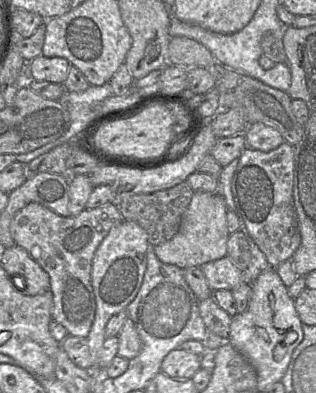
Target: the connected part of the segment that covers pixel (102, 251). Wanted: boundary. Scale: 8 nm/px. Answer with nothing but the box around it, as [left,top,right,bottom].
[87,220,149,367]

